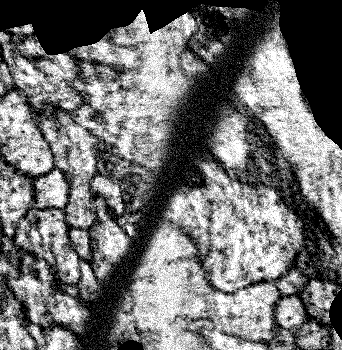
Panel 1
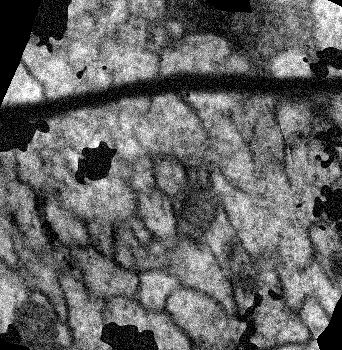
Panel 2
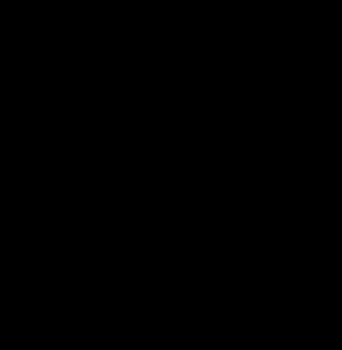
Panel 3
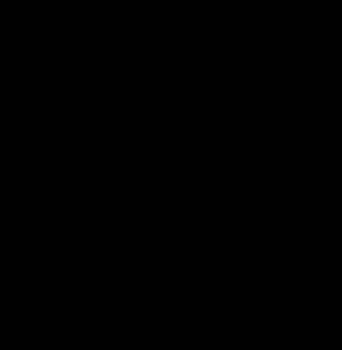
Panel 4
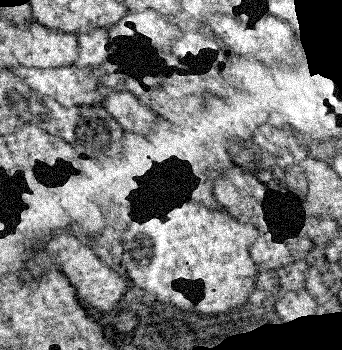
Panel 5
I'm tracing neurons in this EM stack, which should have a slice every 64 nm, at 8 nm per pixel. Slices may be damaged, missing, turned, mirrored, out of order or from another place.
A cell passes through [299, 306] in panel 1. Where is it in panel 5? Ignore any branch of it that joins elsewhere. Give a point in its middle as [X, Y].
[292, 277]

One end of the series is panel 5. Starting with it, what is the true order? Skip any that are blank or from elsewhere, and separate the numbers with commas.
5, 2, 1

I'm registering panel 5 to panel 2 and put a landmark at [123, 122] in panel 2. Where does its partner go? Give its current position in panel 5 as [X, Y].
[220, 152]

